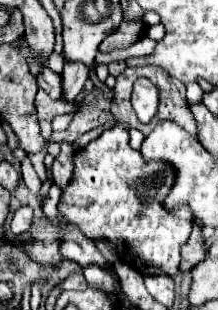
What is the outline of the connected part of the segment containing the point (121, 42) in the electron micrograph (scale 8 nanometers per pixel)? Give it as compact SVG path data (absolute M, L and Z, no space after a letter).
M143 20L139 22L121 22L121 26L112 34L107 36L99 46L99 51L110 53L115 48L127 48L133 42L137 42L141 38L141 32L145 32L145 24Z

